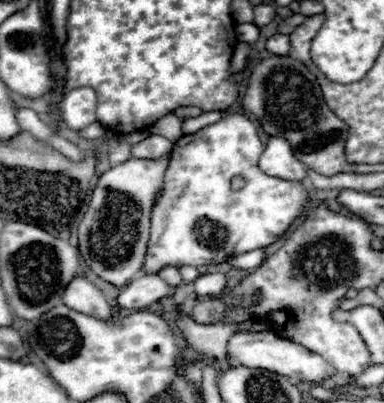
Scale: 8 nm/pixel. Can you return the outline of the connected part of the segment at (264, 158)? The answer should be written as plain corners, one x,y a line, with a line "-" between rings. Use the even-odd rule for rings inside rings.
269,138
269,144
259,160
259,168
265,174
277,176
283,180
301,182
307,176
307,172
301,168
301,162
295,160
291,152
291,144
283,138

